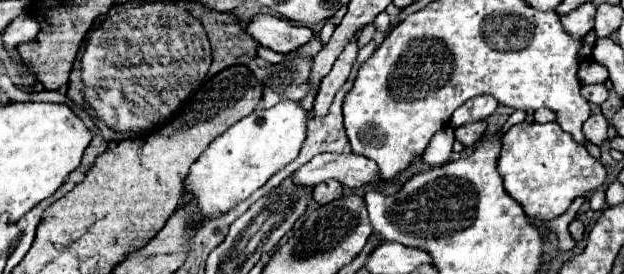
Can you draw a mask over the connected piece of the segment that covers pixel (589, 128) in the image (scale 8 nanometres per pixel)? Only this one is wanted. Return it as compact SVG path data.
M592 114L582 126L586 140L590 140L592 144L598 144L598 146L608 138L606 130L608 130L608 120L602 114Z

